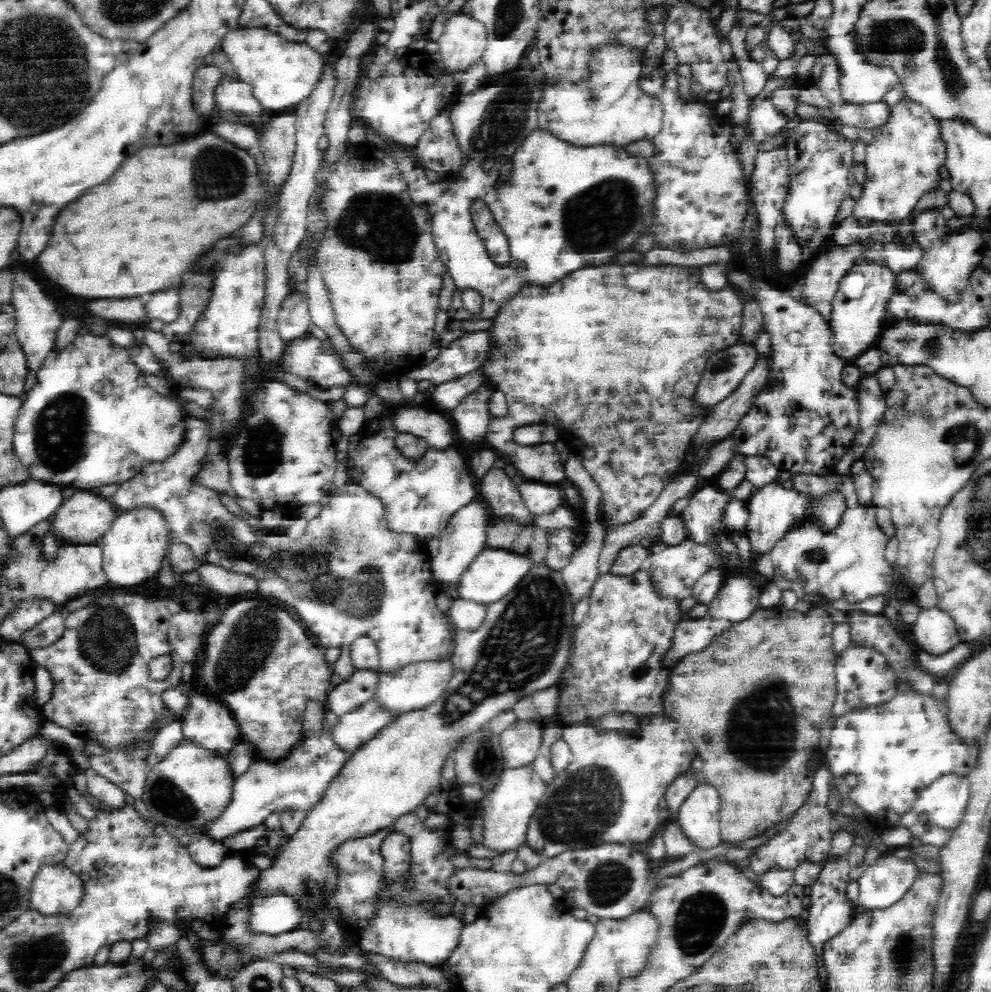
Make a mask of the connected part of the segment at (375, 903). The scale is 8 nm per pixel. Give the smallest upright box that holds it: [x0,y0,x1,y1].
[355,833,465,969]

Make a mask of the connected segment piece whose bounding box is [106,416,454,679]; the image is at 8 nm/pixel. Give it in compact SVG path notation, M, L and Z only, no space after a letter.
M190 416L185 419L185 428L188 439L181 443L180 448L174 452L174 454L165 458L163 462L153 462L152 464L142 466L140 472L133 478L120 484L120 489L114 496L112 496L112 498L106 498L113 510L124 511L134 506L140 506L140 504L154 505L154 507L158 507L158 509L164 512L164 517L168 522L168 529L172 539L177 542L181 541L189 544L192 553L198 562L214 564L229 572L248 575L248 577L256 579L258 592L262 592L264 596L277 600L279 603L283 603L284 606L291 609L298 619L302 620L303 625L306 626L308 633L312 636L318 646L323 650L326 648L338 648L338 650L340 650L339 658L336 662L330 664L330 667L332 672L338 674L342 679L348 678L348 676L355 671L354 667L352 667L352 661L350 661L350 645L360 636L366 636L376 643L379 658L379 671L381 672L393 672L394 670L399 670L404 666L414 663L442 662L449 660L453 648L454 632L450 627L448 618L438 610L434 601L439 590L438 587L432 583L432 579L430 579L431 557L430 554L428 554L426 539L416 537L416 535L412 533L392 531L390 523L388 523L388 516L386 515L386 511L384 511L383 503L375 495L364 490L364 488L348 482L345 486L342 486L341 488L336 487L332 490L332 494L325 500L326 504L324 504L318 516L312 518L313 520L308 520L304 535L296 538L296 540L292 540L292 538L284 534L267 532L261 528L256 528L256 530L254 530L254 527L252 527L248 521L232 513L232 511L221 502L218 492L204 486L193 486L192 483L188 481L188 478L190 478L192 474L196 474L196 470L201 469L200 460L207 455L208 429L206 429L206 425L204 425L200 419Z

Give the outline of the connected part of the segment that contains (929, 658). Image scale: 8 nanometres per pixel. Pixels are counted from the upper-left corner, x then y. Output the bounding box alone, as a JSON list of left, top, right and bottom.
[914,644,972,679]

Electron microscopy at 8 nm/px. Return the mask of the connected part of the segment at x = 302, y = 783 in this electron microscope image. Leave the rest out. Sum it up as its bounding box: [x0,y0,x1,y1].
[184,698,350,843]

